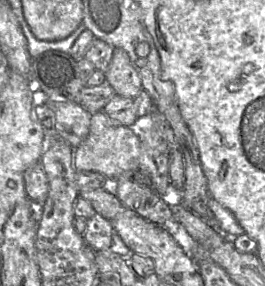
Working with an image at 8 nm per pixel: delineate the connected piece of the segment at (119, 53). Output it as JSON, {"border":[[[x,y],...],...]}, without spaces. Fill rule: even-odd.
{"border":[[[114,48],[112,61],[105,76],[118,96],[135,99],[143,89],[138,72],[128,54],[121,48]]]}

